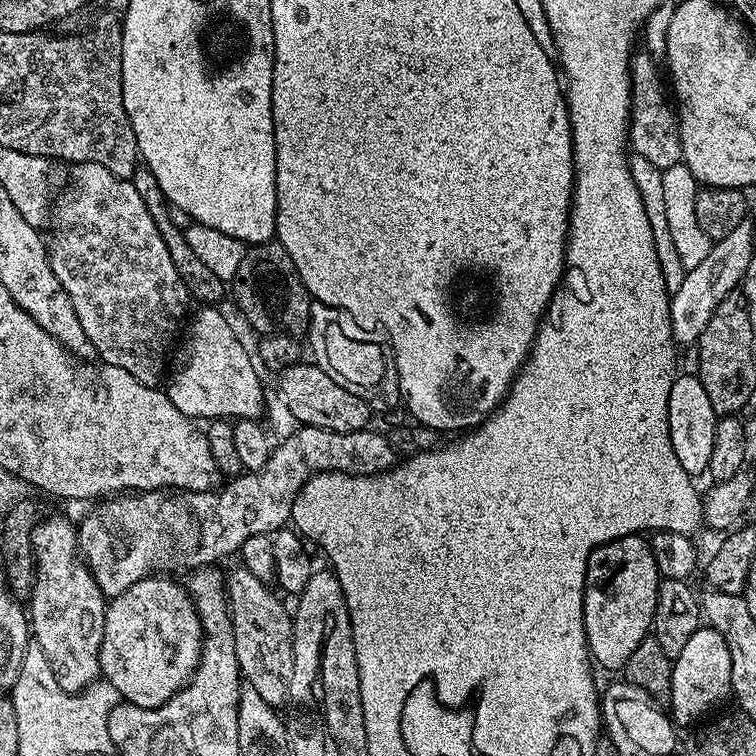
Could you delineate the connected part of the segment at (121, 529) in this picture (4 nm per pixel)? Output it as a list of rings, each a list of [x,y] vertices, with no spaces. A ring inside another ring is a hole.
[[[300,426],[300,427],[297,427],[296,431],[290,433],[290,435],[283,437],[283,439],[281,439],[279,441],[280,444],[277,443],[275,445],[275,447],[273,447],[271,454],[268,455],[268,461],[266,462],[266,466],[262,466],[256,472],[245,471],[243,474],[241,474],[235,478],[229,479],[227,481],[228,485],[226,485],[227,483],[225,483],[223,486],[217,487],[215,490],[213,490],[211,492],[181,492],[179,490],[172,490],[172,491],[157,490],[155,492],[142,492],[139,494],[116,494],[116,495],[113,495],[111,498],[101,499],[99,501],[99,503],[97,503],[95,505],[95,507],[97,506],[97,508],[94,509],[93,512],[90,513],[89,516],[86,517],[84,521],[82,521],[82,522],[79,521],[79,524],[78,524],[78,552],[79,552],[79,555],[82,557],[82,562],[90,570],[90,574],[96,580],[97,586],[100,587],[100,590],[101,590],[101,592],[104,593],[105,597],[111,598],[111,597],[117,596],[118,594],[122,594],[126,590],[130,590],[130,586],[134,586],[134,582],[138,582],[139,580],[144,580],[148,576],[153,575],[153,573],[155,573],[157,570],[164,570],[164,569],[160,569],[160,568],[188,568],[187,570],[195,570],[197,568],[203,568],[205,566],[215,565],[217,562],[220,562],[220,561],[216,561],[216,560],[222,559],[223,556],[235,557],[237,555],[237,553],[239,553],[240,547],[246,542],[246,538],[254,538],[255,536],[267,536],[269,534],[275,534],[280,529],[283,529],[285,527],[285,525],[287,525],[289,523],[289,521],[291,521],[292,507],[294,506],[294,502],[296,501],[296,496],[302,490],[302,486],[304,485],[304,483],[306,483],[306,481],[308,481],[308,479],[311,476],[316,476],[319,474],[319,472],[351,472],[358,476],[374,476],[374,475],[376,475],[377,472],[387,472],[389,468],[393,467],[393,465],[395,465],[398,460],[397,452],[394,451],[394,449],[392,449],[392,445],[388,443],[387,435],[381,434],[381,436],[379,436],[378,433],[372,432],[372,431],[373,430],[361,430],[358,432],[331,432],[330,430],[326,430],[325,428],[309,428],[307,426]]]

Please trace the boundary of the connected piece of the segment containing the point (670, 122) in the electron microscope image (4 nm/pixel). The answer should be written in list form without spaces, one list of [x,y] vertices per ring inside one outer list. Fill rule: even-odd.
[[[644,50],[637,51],[632,57],[632,117],[628,120],[628,142],[635,155],[646,158],[663,170],[681,163],[684,155],[678,116],[669,97],[668,100],[664,97],[666,84],[660,81],[660,72],[655,63],[657,61]]]

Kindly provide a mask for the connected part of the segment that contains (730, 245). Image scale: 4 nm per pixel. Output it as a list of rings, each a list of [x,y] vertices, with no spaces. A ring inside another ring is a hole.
[[[740,223],[730,234],[715,241],[710,254],[706,254],[706,258],[702,258],[698,266],[687,269],[682,278],[682,286],[678,286],[678,290],[671,293],[668,309],[672,338],[677,345],[692,346],[699,341],[702,330],[706,330],[706,322],[710,322],[710,318],[714,318],[714,310],[718,310],[718,302],[722,302],[726,294],[737,291],[748,269],[753,267],[752,228],[748,224]]]

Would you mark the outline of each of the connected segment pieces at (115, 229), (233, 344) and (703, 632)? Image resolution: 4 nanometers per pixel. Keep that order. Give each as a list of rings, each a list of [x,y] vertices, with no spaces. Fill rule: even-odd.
[[[78,164],[71,170],[73,171],[72,185],[61,196],[59,193],[55,197],[50,209],[52,237],[49,235],[46,240],[48,261],[58,278],[58,282],[62,282],[62,290],[66,290],[66,294],[70,294],[70,302],[74,302],[74,314],[78,314],[78,322],[82,322],[82,330],[86,334],[86,338],[90,338],[93,353],[97,357],[100,355],[99,359],[103,363],[110,366],[122,366],[122,370],[130,370],[130,374],[134,374],[134,378],[138,378],[138,382],[155,388],[161,383],[162,377],[165,375],[170,349],[181,331],[182,321],[185,319],[184,307],[190,304],[188,291],[182,278],[178,278],[178,270],[174,270],[174,262],[170,259],[170,253],[166,251],[166,242],[162,242],[162,234],[158,234],[158,226],[154,226],[154,218],[150,218],[150,210],[146,210],[146,202],[142,202],[142,194],[138,194],[138,190],[134,190],[132,181],[118,178],[114,174],[110,174],[110,170],[106,170],[106,166],[98,166],[97,164]]]
[[[204,306],[199,310],[201,312],[192,321],[187,321],[184,341],[182,336],[180,349],[178,344],[170,360],[170,371],[166,376],[170,402],[174,402],[174,406],[189,418],[259,417],[266,408],[266,395],[260,389],[256,368],[243,342],[236,337],[231,322],[219,312],[219,307]]]
[[[701,626],[686,642],[682,654],[674,657],[672,662],[672,694],[670,697],[670,716],[677,725],[695,725],[699,716],[716,708],[724,699],[732,696],[732,679],[730,678],[730,650],[726,650],[724,641],[714,628]]]

